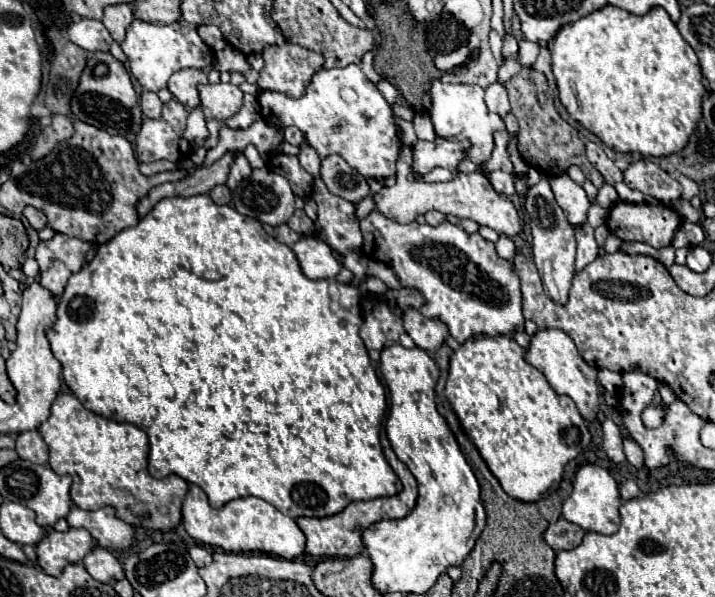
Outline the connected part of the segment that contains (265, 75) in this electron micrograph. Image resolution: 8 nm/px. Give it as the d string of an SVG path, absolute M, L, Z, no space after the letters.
M295 43L269 45L263 49L265 67L259 71L257 85L265 91L281 91L291 97L301 97L307 89L307 81L323 69L325 57L303 49Z

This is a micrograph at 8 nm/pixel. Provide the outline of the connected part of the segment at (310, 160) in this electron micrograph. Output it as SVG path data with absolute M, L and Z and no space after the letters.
M303 143L303 145L299 145L299 163L301 163L301 167L307 171L307 173L311 173L313 177L319 177L319 163L321 163L321 159L319 159L319 155L315 153L315 149L311 149L311 145L307 145L307 143Z

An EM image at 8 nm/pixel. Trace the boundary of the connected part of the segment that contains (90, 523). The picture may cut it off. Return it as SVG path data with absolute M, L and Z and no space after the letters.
M71 507L67 515L67 523L71 527L87 529L99 545L107 549L127 549L133 545L133 529L115 517L113 507L101 507L97 511L83 511L79 507Z

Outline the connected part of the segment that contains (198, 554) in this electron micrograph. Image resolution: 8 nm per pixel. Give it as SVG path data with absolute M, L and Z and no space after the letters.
M203 545L191 547L191 549L189 549L189 555L193 557L193 561L195 561L197 567L203 567L203 565L209 565L209 563L211 563L211 553L209 553L209 549L203 547Z

